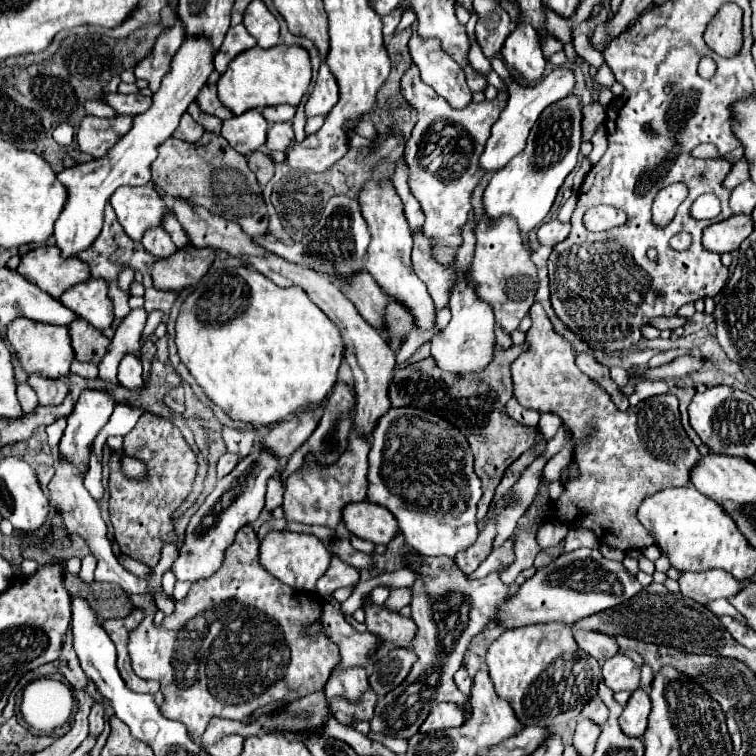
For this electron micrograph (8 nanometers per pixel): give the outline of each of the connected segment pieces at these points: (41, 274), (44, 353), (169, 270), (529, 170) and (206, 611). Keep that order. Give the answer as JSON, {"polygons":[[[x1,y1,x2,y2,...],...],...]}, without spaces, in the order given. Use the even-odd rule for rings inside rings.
{"polygons":[[[41,245,21,257,17,271,39,289,59,299,61,293,91,277,91,269,79,257,65,259,55,245]],[[17,317,17,321,9,323,7,339,9,339,11,347,15,349,23,369,29,375,41,373,45,377,57,379,57,377,65,377,69,373,69,365,71,365,75,353,73,353,65,325,45,325,39,321,29,321,27,317]],[[187,245,175,253,175,257,159,259,153,265,153,283,157,289,181,291,189,285,197,285,215,261,213,249,197,249]],[[569,95,561,101,555,101,547,109,543,109,541,117,533,125,527,147,521,155,513,157,505,169,499,169,493,179,489,181,483,203,487,217,501,217,511,215,517,219,521,235,525,237,525,245,531,249,529,233,549,213,559,187,563,185,565,177,575,169,579,161,579,145,581,145,581,99,577,95]],[[243,525,229,549,221,569,205,581,195,581,189,595,175,605,175,613,165,617,161,625,153,625,153,615,158,611,151,595,130,595,135,607,145,611,145,619,129,633,127,651,131,667,141,679,155,679,161,683,165,697,159,707,161,713,187,727,189,737,203,735,209,719,225,717,245,721,255,709,273,701,295,701,309,693,321,691,327,683,331,669,337,665,339,649,325,635,305,635,303,627,321,617,321,603,313,601,311,593,297,593,269,575,259,565,259,539,251,525]]]}

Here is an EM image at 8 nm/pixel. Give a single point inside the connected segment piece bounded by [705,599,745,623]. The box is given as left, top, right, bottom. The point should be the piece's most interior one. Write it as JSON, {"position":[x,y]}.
{"position":[720,607]}

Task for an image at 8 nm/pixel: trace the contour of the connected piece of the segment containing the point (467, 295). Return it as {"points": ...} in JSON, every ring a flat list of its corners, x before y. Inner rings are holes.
{"points":[[455,285,451,295,451,321,443,327,431,341,431,355,437,365,451,373,471,373,487,367,493,359,493,307,487,301,481,301,473,289,467,285]]}

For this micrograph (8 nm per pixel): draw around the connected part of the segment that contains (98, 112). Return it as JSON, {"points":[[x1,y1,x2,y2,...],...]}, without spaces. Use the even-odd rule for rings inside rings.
{"points":[[85,101,85,113,95,117,115,117,115,111,103,101]]}

